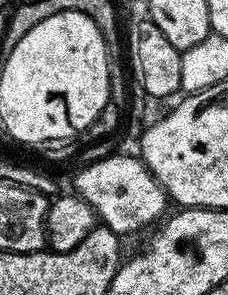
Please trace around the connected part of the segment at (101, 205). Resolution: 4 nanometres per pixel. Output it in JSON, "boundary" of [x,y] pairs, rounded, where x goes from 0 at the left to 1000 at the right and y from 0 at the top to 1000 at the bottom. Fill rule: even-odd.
{"boundary":[[[491,522],[360,566],[333,590],[325,644],[377,678],[377,692],[395,692],[452,763],[531,800],[614,780],[662,753],[697,756],[728,725],[719,695],[746,685],[728,647],[702,634],[702,614],[649,580],[627,546],[561,522]]]}

